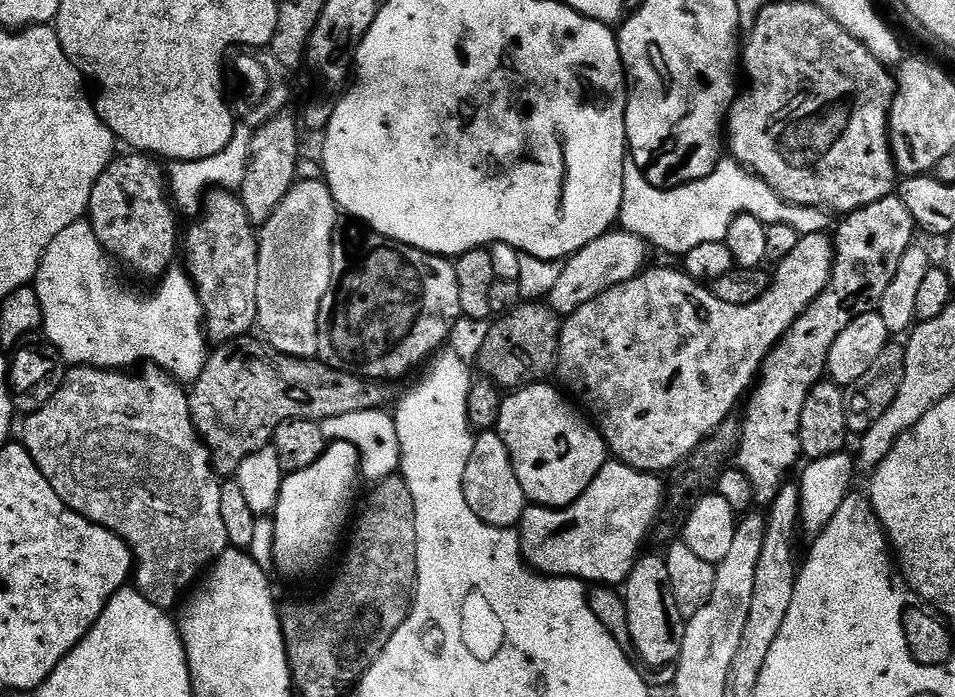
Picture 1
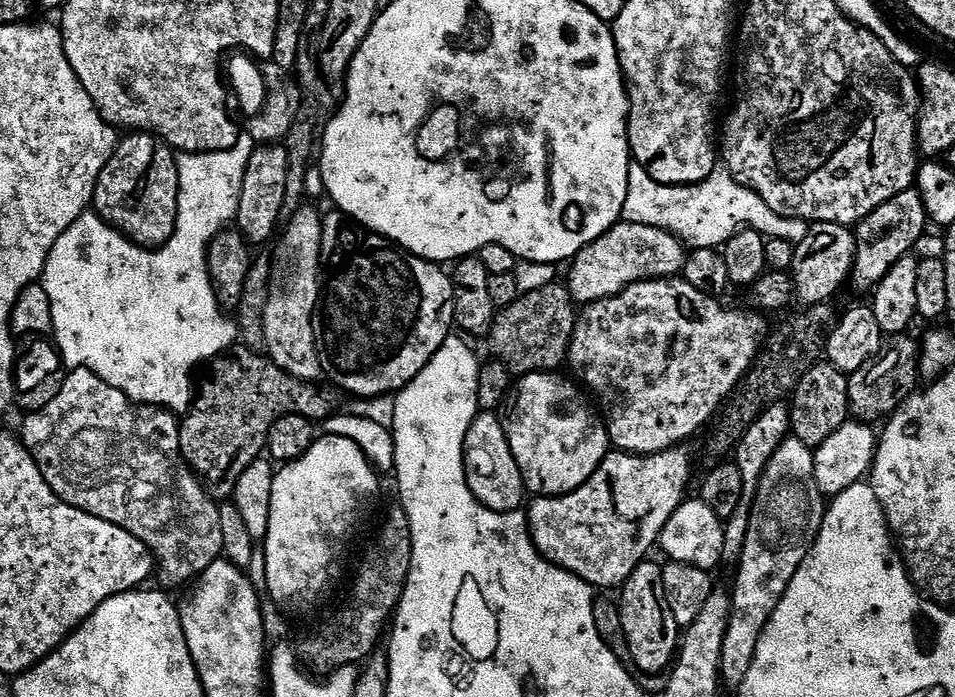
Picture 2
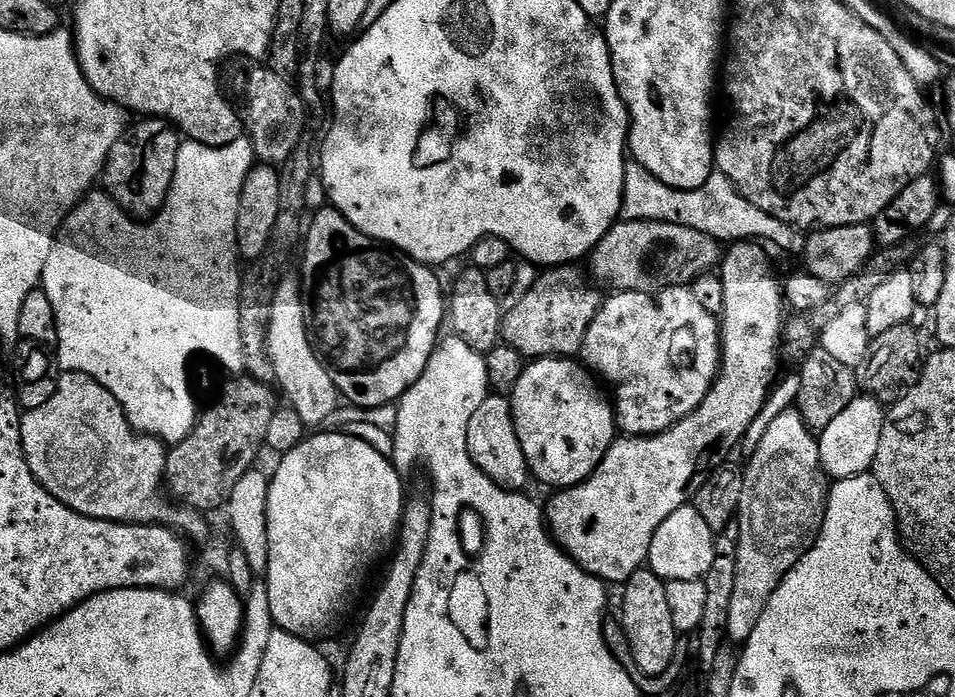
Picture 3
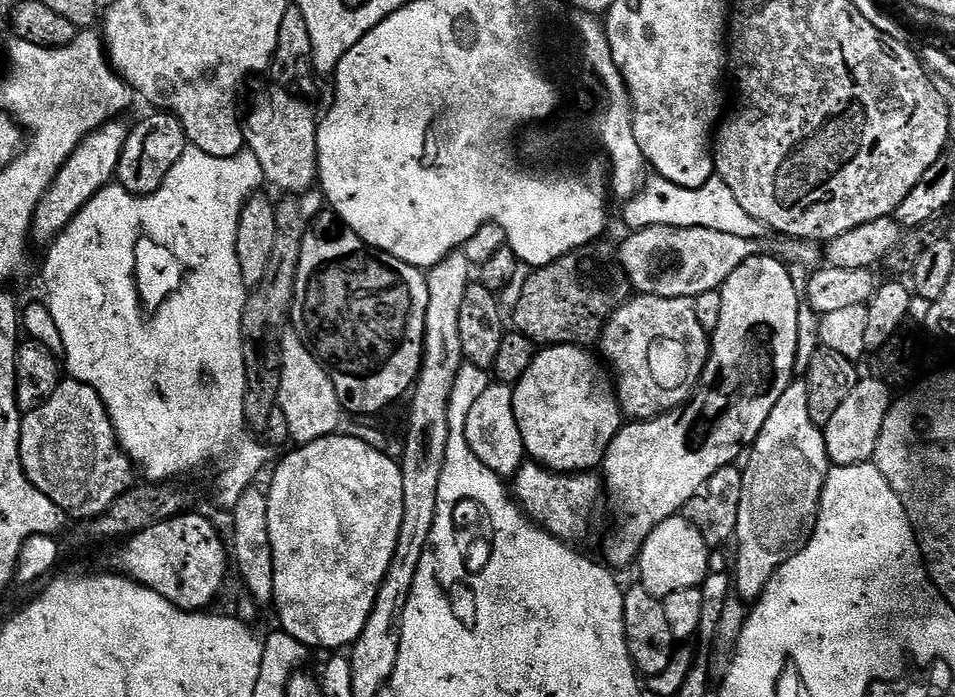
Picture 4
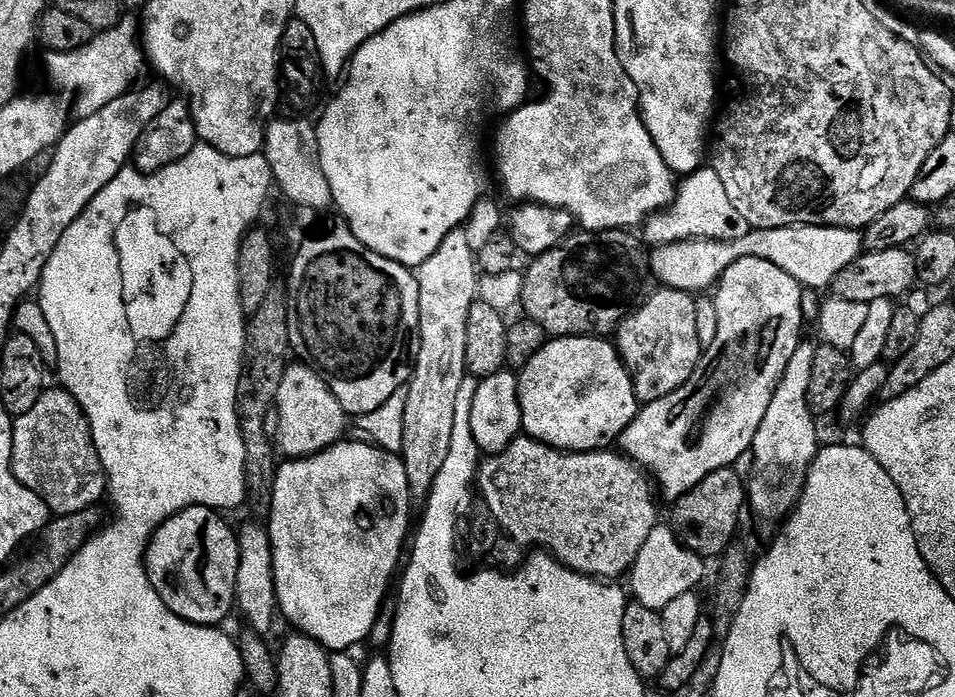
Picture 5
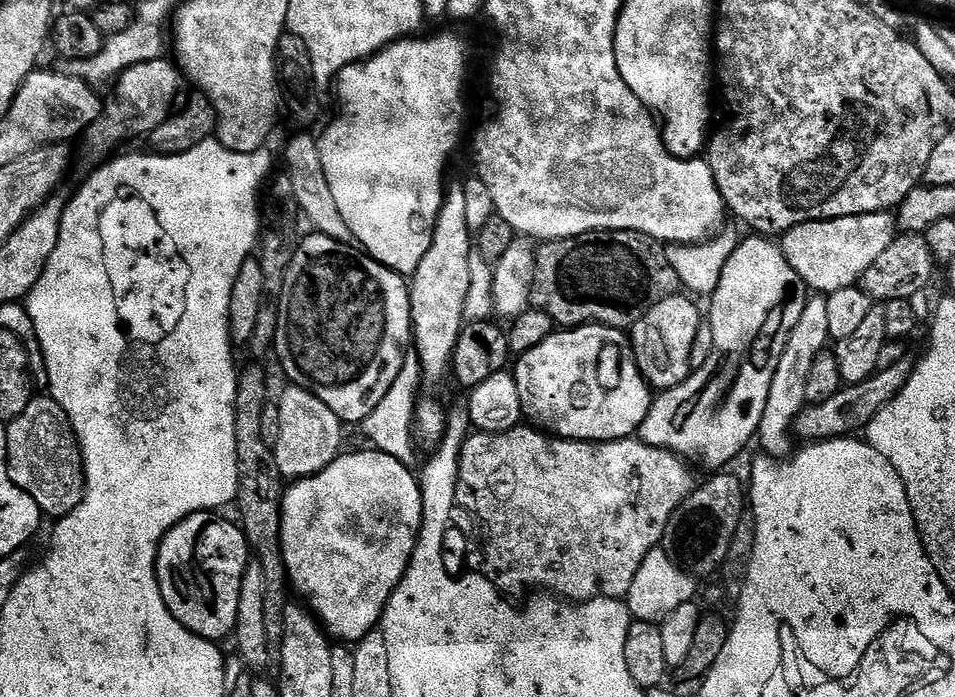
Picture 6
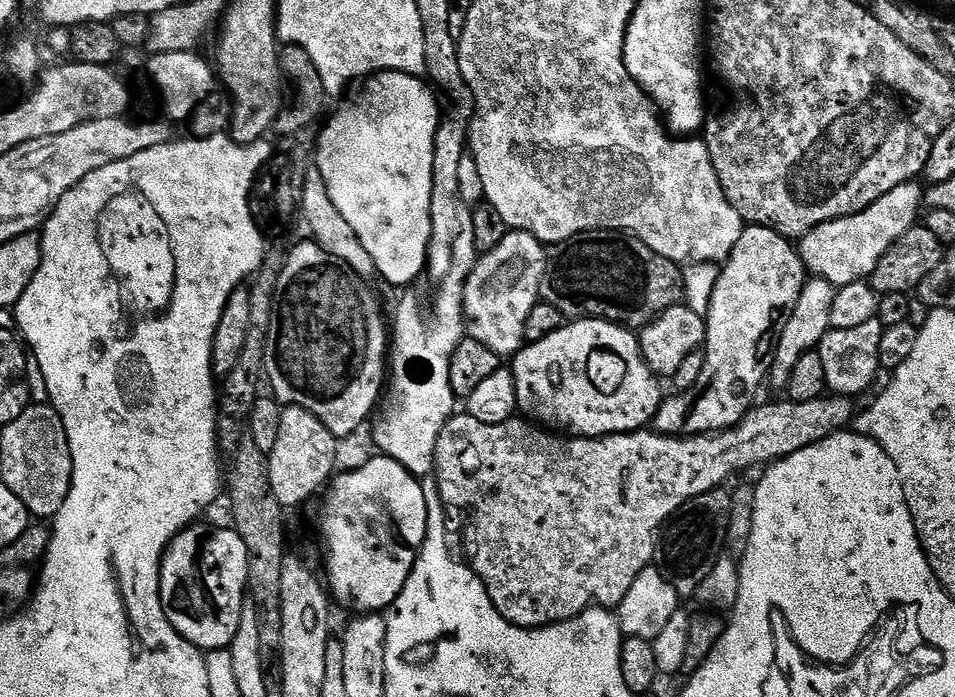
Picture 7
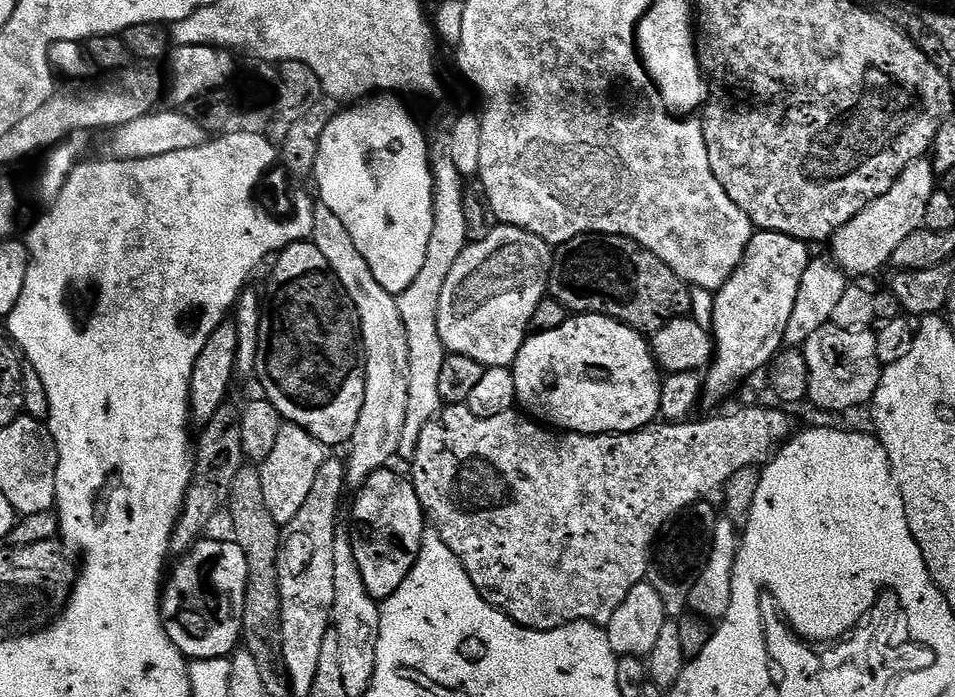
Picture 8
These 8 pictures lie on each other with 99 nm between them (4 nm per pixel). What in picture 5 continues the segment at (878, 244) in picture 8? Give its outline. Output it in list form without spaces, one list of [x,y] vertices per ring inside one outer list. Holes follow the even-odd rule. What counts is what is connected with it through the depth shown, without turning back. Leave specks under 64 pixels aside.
[[[795,224],[781,228],[753,227],[737,240],[682,240],[674,244],[653,247],[650,252],[650,267],[652,279],[657,285],[673,288],[679,292],[700,294],[703,288],[711,289],[719,285],[724,272],[734,262],[753,256],[762,258],[762,262],[774,262],[778,270],[786,270],[786,274],[790,274],[790,278],[797,280],[804,288],[828,290],[838,278],[838,274],[842,274],[842,270],[846,270],[846,266],[850,266],[850,262],[858,259],[864,251],[864,237],[854,228],[827,228],[821,224]]]

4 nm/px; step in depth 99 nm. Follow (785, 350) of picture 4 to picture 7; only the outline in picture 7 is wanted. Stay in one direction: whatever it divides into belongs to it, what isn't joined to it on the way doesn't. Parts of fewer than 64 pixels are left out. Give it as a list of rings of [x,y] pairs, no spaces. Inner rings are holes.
[[[749,223],[738,238],[738,246],[723,261],[720,277],[714,286],[706,317],[706,351],[698,382],[689,392],[672,394],[665,399],[654,421],[655,431],[662,436],[703,436],[733,428],[757,403],[756,391],[769,379],[772,356],[780,341],[786,322],[804,289],[806,269],[797,245],[789,237],[769,228]]]

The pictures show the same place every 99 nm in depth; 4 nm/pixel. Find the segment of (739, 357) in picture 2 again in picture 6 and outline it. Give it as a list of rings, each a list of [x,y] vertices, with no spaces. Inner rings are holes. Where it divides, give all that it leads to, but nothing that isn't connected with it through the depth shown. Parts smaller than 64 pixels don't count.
[[[684,294],[668,296],[630,329],[630,343],[636,365],[653,389],[678,386],[694,371],[690,362],[690,349],[694,346],[694,334],[698,334],[702,323],[695,303],[695,299]]]

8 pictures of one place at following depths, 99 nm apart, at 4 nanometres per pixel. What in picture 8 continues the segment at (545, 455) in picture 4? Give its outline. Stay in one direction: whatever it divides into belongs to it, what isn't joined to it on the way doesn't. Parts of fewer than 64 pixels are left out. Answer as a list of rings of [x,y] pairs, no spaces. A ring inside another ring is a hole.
[[[576,314],[558,326],[558,330],[529,335],[518,350],[511,370],[519,407],[556,430],[581,432],[584,436],[639,432],[660,416],[662,372],[649,341],[629,324],[620,324],[608,316]]]

